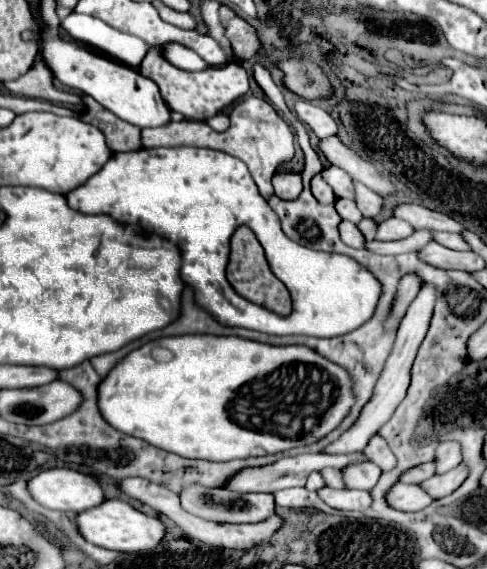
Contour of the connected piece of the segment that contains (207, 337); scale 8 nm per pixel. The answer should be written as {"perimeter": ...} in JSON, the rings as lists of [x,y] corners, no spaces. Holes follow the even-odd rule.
{"perimeter":[[[185,334],[147,342],[127,354],[125,360],[103,378],[99,388],[101,414],[119,432],[137,436],[185,458],[211,462],[277,454],[297,446],[315,444],[343,422],[353,404],[355,394],[351,374],[339,364],[317,356],[317,352],[307,346],[271,346],[237,336],[211,334]],[[153,348],[167,348],[173,352],[173,358],[157,362],[151,354]]]}

